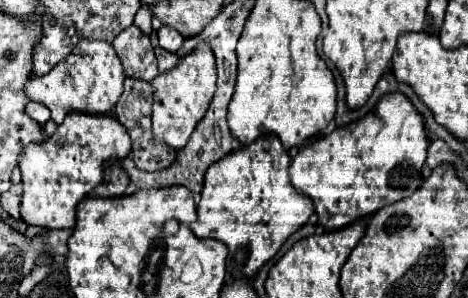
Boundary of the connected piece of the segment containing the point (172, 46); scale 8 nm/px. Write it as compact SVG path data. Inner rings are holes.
M161 26L157 34L159 34L159 46L163 50L167 50L171 54L177 54L179 52L179 48L183 44L183 36L177 30L173 30L169 26Z

